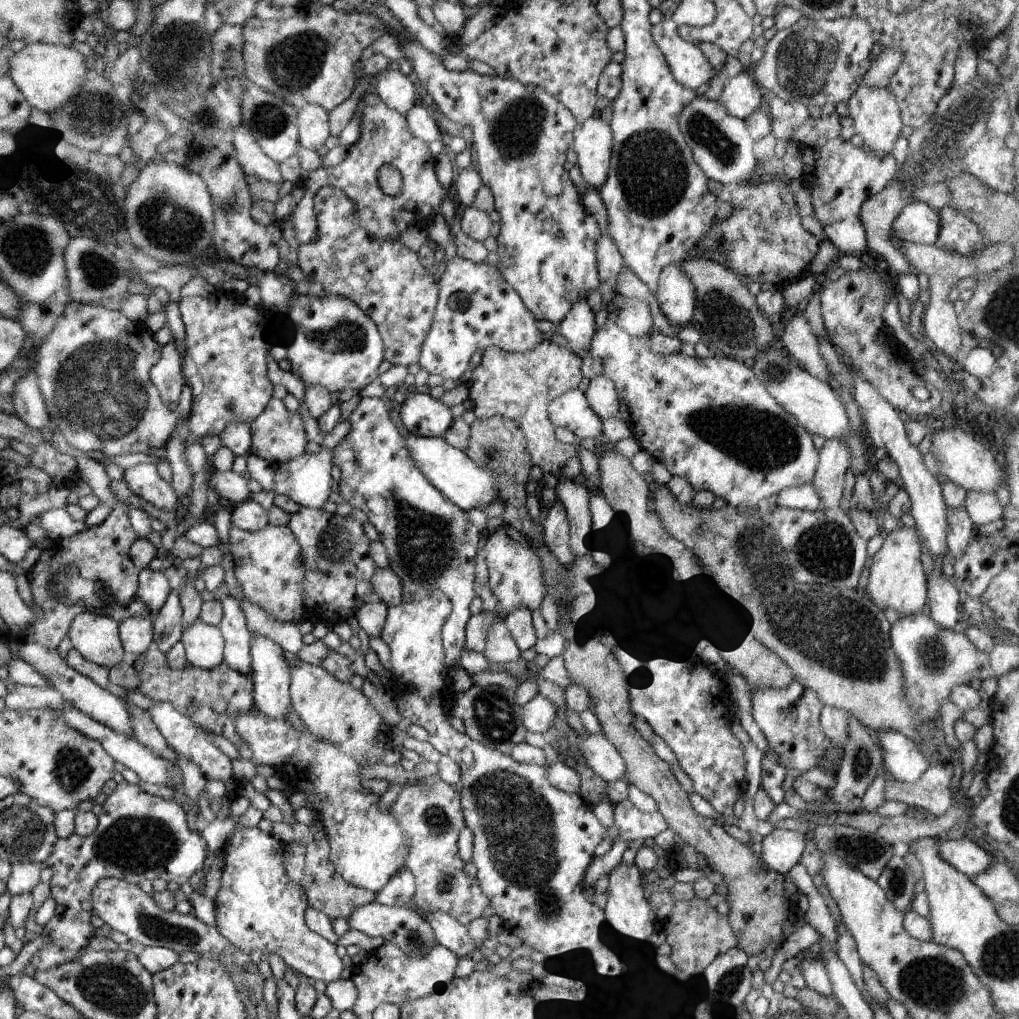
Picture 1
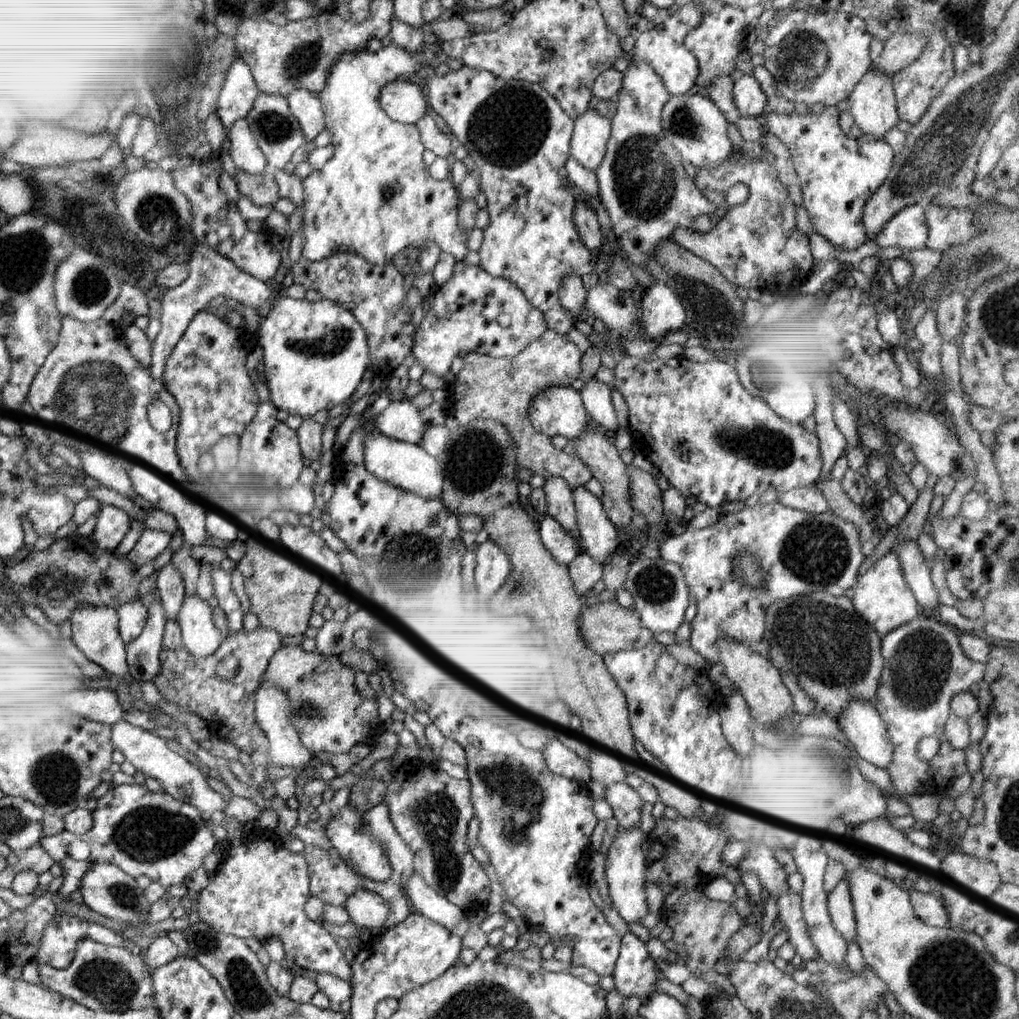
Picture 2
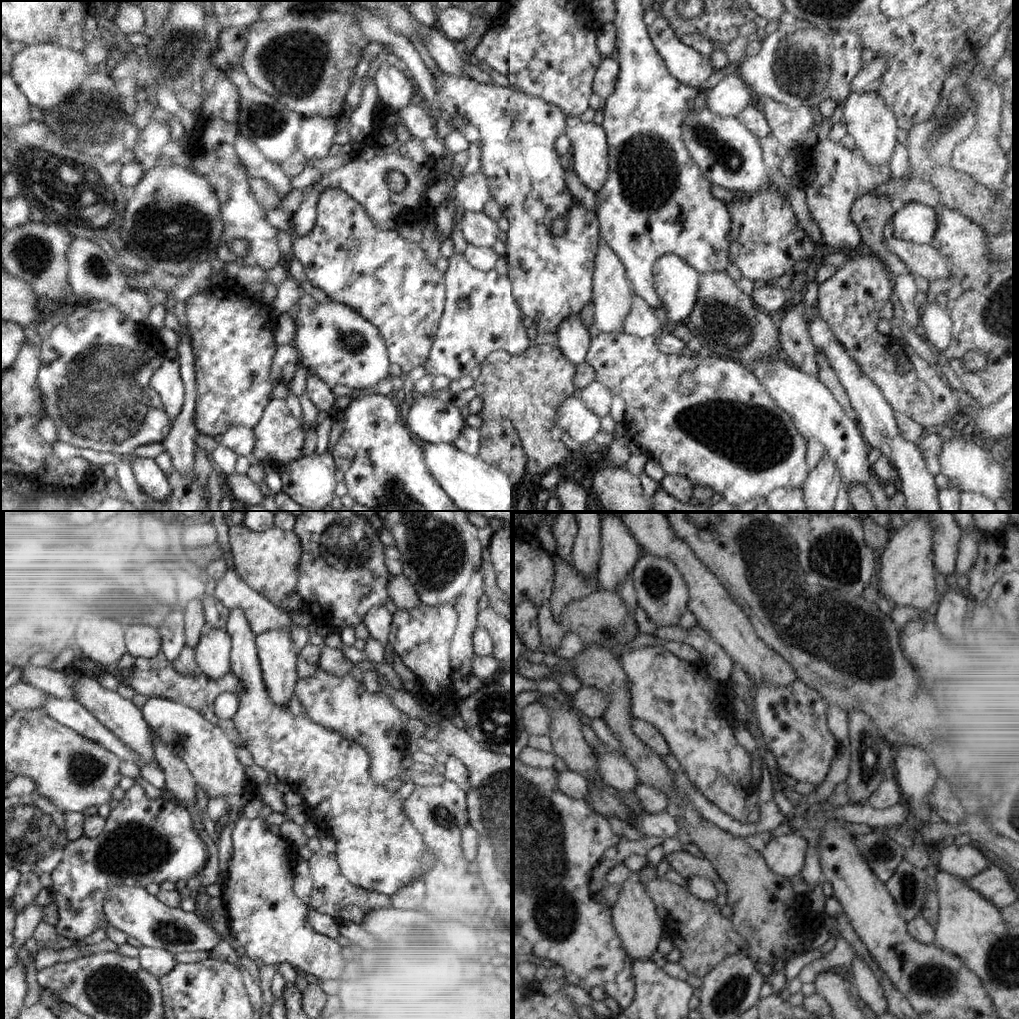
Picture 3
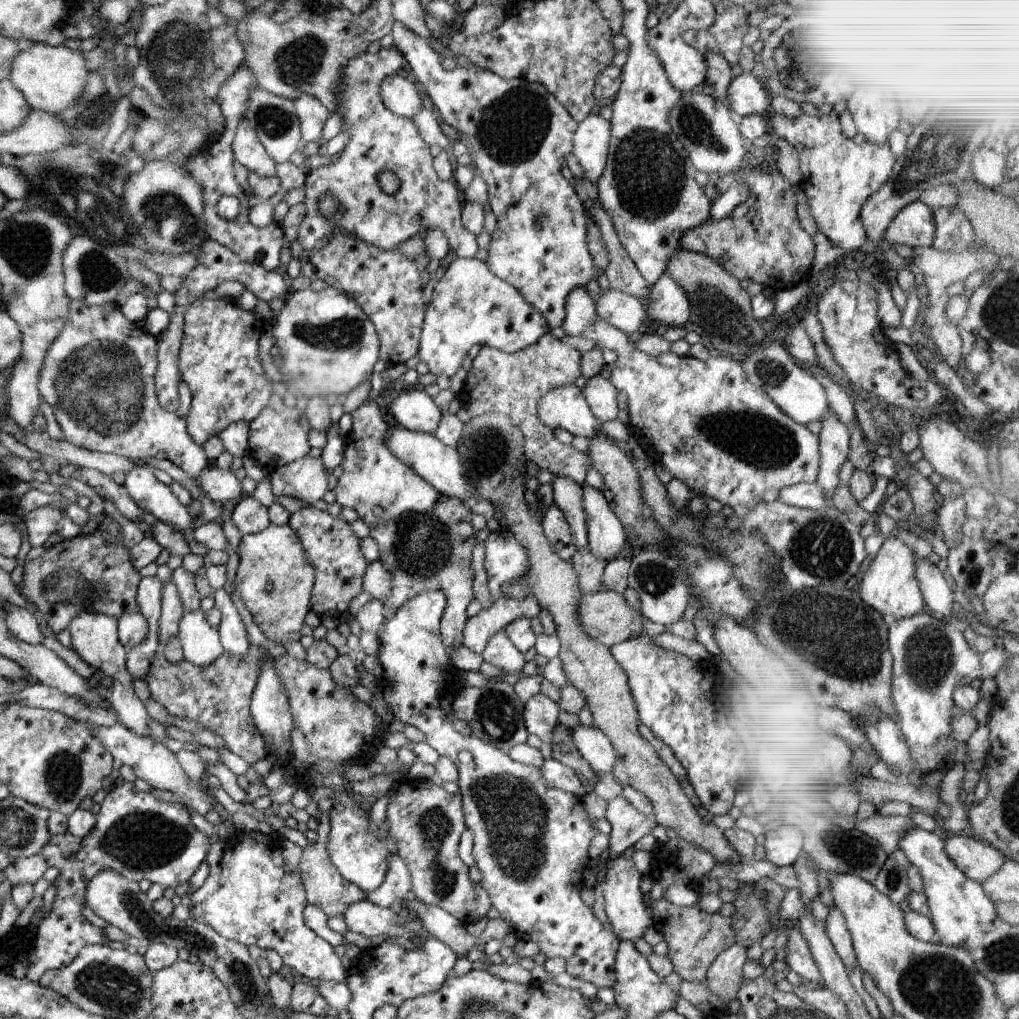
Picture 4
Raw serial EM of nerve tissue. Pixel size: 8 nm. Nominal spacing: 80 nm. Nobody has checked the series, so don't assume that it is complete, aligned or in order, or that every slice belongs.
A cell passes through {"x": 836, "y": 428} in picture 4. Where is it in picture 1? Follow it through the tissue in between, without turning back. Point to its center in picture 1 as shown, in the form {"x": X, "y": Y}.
{"x": 834, "y": 456}

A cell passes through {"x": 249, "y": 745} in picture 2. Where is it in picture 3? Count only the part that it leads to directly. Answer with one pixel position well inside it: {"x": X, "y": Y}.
{"x": 156, "y": 677}

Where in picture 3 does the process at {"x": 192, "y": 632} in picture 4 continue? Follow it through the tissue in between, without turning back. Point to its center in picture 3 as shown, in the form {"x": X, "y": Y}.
{"x": 213, "y": 651}

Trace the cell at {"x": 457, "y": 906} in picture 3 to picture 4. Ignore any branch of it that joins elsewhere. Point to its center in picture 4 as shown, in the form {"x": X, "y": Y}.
{"x": 427, "y": 821}

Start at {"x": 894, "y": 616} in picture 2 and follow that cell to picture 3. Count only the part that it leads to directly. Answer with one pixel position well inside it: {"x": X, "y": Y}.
{"x": 907, "y": 570}

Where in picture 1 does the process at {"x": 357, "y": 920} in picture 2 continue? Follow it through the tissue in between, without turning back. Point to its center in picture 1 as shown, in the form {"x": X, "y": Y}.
{"x": 404, "y": 926}

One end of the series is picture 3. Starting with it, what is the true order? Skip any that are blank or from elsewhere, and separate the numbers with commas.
3, 1, 4, 2

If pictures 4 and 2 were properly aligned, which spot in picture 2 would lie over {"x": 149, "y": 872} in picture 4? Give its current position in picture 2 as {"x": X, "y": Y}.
{"x": 151, "y": 869}

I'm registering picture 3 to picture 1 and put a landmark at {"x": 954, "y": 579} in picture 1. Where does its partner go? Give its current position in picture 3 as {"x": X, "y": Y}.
{"x": 959, "y": 583}

